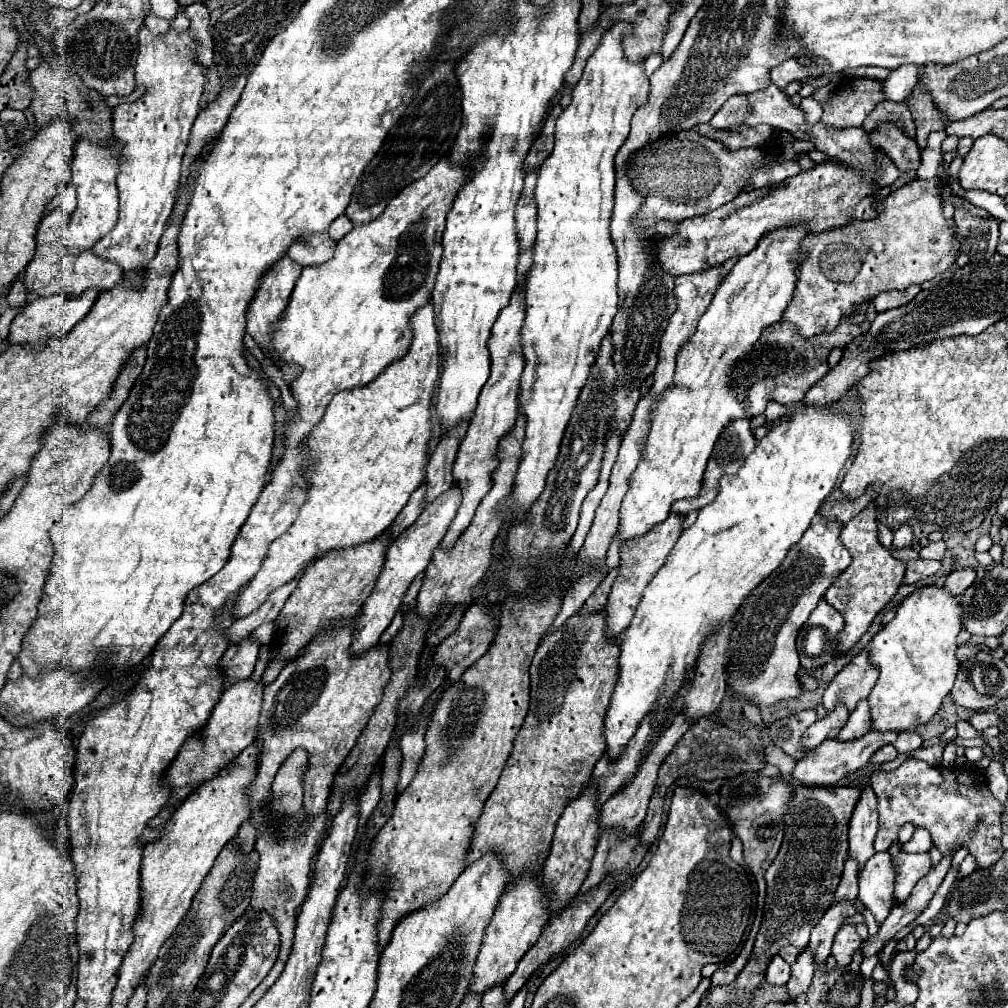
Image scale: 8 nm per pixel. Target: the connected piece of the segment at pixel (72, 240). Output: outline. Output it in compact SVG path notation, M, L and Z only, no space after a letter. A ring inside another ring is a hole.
M80 140L76 144L76 156L72 164L72 184L76 186L76 192L78 192L78 206L62 238L62 244L66 246L66 250L74 256L90 250L118 222L118 190L116 190L118 154L120 154L118 142L112 148L102 148L102 146L90 144L88 140Z

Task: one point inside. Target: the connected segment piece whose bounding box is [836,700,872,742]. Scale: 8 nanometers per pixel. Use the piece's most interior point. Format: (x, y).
(858, 724)

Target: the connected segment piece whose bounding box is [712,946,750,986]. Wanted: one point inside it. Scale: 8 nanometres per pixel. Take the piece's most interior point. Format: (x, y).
(725, 975)

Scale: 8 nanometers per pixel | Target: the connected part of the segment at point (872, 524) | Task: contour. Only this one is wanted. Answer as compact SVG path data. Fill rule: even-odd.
M870 502L856 518L846 522L840 530L840 540L852 556L852 564L834 580L826 590L824 600L834 606L844 616L844 628L838 634L836 656L844 656L868 630L874 616L892 600L896 590L902 584L906 566L896 560L890 550L886 550L876 538L876 504Z

